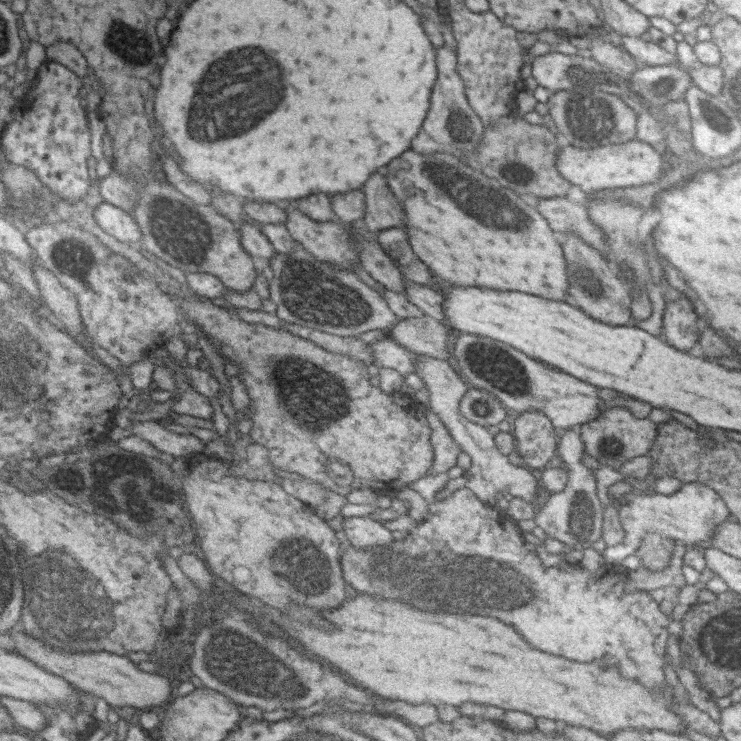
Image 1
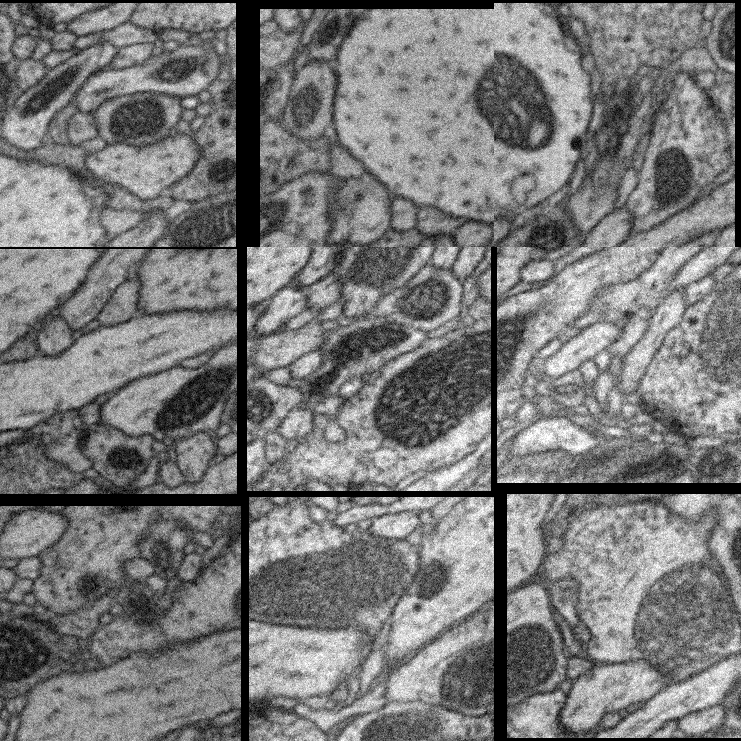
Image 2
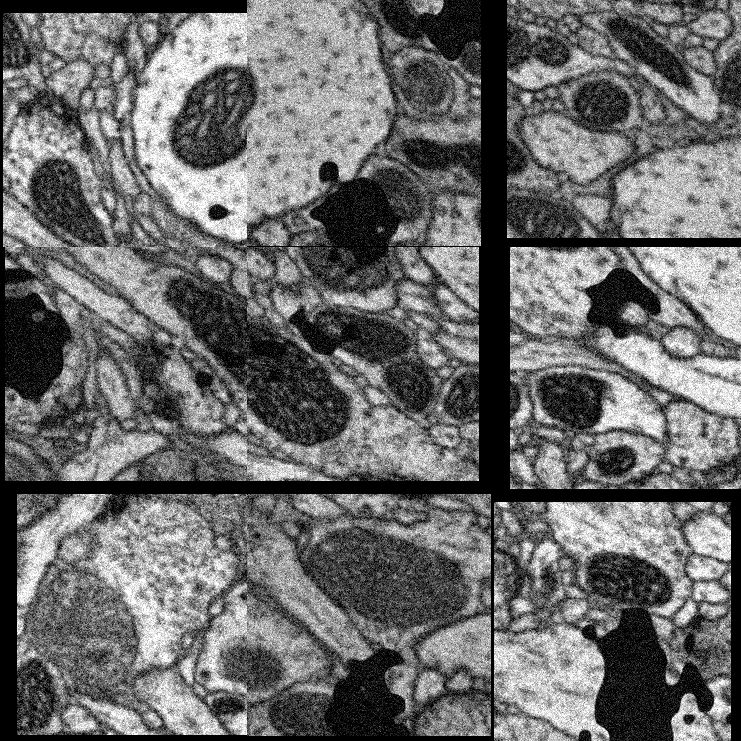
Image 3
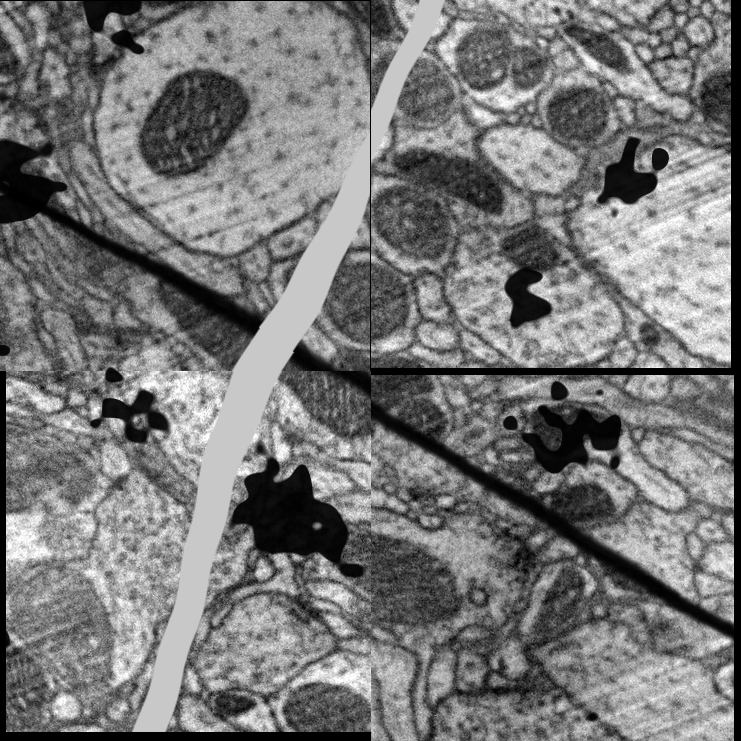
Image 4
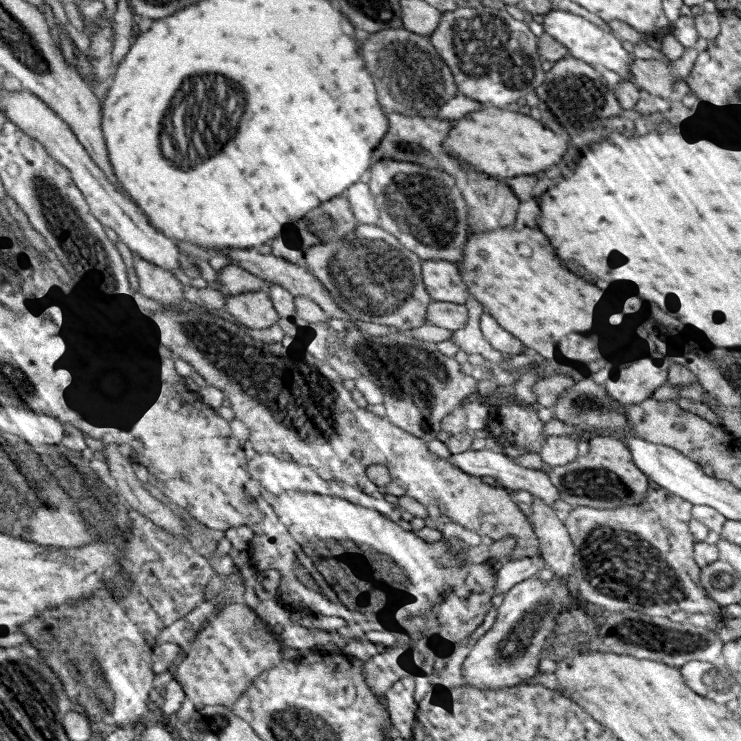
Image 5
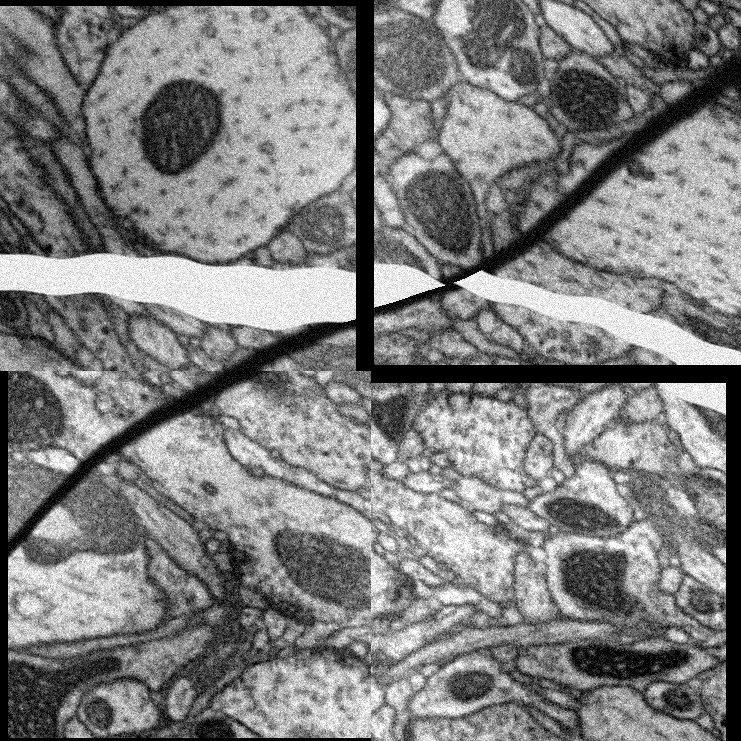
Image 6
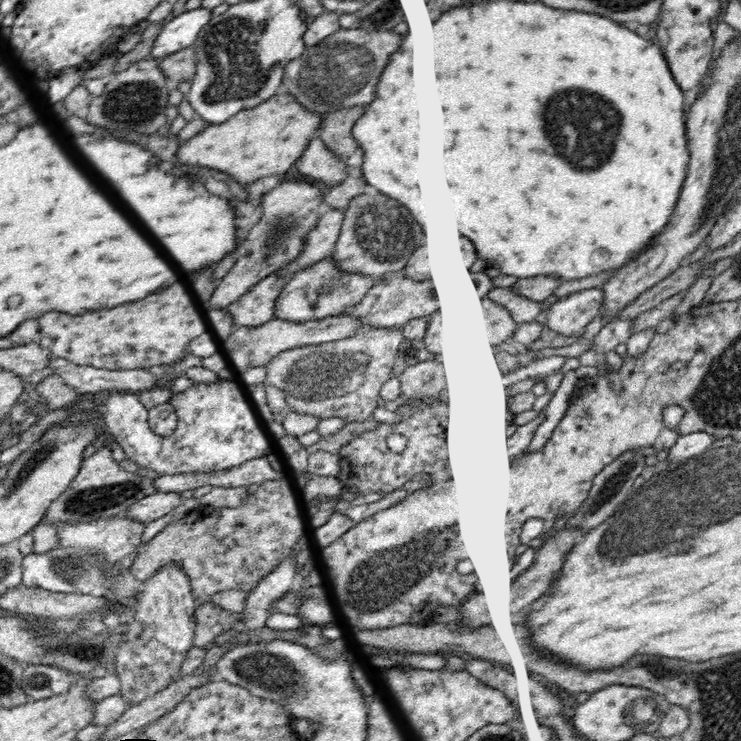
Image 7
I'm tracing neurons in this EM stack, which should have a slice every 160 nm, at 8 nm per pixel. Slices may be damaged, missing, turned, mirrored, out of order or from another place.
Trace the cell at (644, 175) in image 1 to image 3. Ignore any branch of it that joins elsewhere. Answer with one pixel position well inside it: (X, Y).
(557, 143)

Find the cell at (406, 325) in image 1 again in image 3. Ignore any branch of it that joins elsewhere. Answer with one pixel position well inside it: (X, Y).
(532, 355)

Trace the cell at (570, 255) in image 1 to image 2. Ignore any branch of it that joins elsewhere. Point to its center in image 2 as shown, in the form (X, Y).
(123, 304)

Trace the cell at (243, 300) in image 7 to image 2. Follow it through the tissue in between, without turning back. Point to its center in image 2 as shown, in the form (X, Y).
(327, 247)

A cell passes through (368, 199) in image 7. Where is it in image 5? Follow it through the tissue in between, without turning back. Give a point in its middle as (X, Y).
(332, 220)

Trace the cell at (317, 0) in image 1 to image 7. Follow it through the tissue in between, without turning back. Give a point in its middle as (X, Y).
(500, 97)

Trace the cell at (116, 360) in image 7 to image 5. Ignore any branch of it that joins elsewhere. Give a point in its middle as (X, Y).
(535, 298)

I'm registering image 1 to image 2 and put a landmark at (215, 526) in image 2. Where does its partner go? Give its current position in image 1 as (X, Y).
(518, 514)

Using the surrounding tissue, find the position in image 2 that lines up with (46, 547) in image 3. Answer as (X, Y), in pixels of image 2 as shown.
(723, 551)

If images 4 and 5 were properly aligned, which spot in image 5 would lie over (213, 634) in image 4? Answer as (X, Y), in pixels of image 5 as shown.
(191, 647)

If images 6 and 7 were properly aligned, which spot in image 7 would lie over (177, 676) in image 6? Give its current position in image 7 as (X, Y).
(553, 682)

